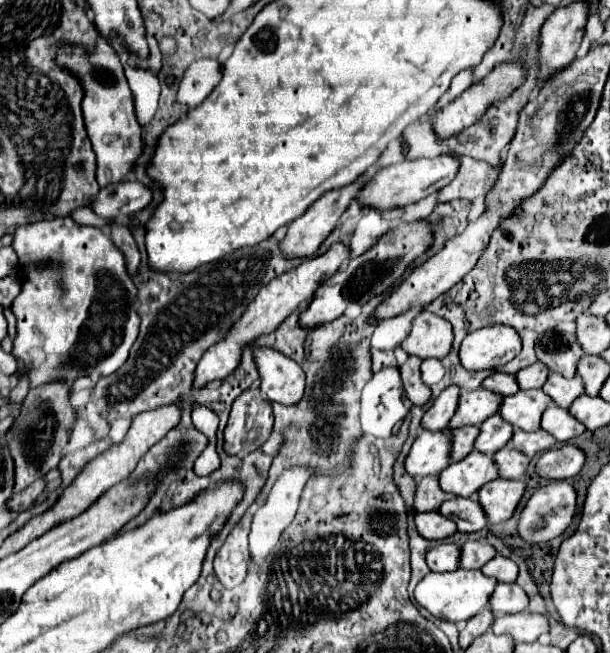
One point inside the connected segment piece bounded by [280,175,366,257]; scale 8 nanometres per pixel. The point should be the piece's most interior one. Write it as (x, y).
(305, 234)

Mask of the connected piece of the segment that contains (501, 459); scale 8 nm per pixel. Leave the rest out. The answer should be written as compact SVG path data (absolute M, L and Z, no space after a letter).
M506 445L502 451L498 451L494 455L494 461L500 469L500 475L506 479L524 479L530 465L530 459L512 445Z

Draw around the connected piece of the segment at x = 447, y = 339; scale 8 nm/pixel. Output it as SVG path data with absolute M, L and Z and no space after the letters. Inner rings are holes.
M422 311L414 319L412 331L402 343L402 349L420 359L442 359L452 349L452 325L434 313Z

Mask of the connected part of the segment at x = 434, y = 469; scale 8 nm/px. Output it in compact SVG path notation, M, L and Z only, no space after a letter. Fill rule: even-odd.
M448 427L442 431L422 429L406 457L406 471L412 477L438 475L450 465L450 453L452 433Z

